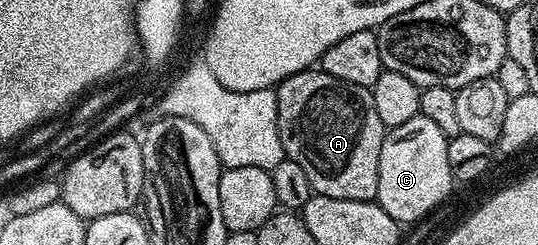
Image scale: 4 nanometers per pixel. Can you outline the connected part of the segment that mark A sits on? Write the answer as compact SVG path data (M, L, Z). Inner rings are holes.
M309 69L286 77L275 93L285 156L302 165L313 192L346 201L373 202L378 193L378 161L386 129L378 109L374 109L371 90Z

